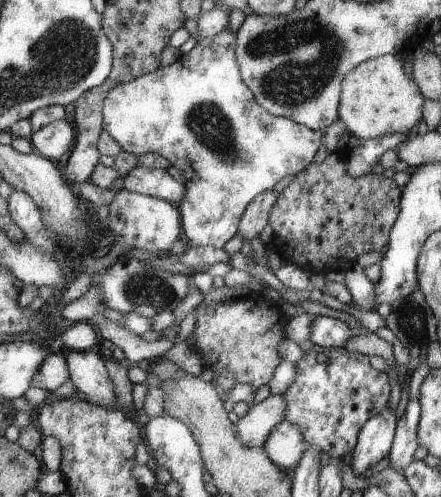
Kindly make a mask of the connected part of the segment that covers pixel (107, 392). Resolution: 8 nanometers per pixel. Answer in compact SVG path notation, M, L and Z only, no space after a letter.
M99 350L88 352L70 351L65 355L66 363L69 364L70 378L74 386L78 388L80 397L98 406L108 406L125 411L120 408L114 384L109 378L108 370L104 364L105 357Z

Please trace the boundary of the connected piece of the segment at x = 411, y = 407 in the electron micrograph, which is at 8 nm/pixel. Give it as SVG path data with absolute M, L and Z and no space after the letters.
M409 400L404 414L397 422L392 448L388 454L389 467L404 470L414 461L414 453L419 447L417 429L420 418L419 400Z

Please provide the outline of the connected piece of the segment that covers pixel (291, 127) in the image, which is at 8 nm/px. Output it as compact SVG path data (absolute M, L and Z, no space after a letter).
M222 30L220 34L214 37L205 37L197 39L198 43L188 54L181 54L178 60L170 66L159 66L158 70L139 78L125 80L119 86L116 86L108 95L104 107L104 132L108 132L118 144L121 151L129 152L135 157L148 153L159 154L162 158L166 158L171 166L176 166L182 172L183 184L185 187L185 196L178 209L181 211L182 227L184 228L183 240L187 246L199 248L204 246L214 246L214 248L222 249L233 237L240 232L241 218L245 215L245 211L253 203L254 198L258 194L273 190L284 177L294 177L302 173L310 166L310 162L314 160L318 148L322 146L323 132L311 130L309 127L302 126L301 123L293 122L292 119L278 118L273 116L264 107L257 103L256 96L250 91L248 84L244 82L244 76L241 75L240 64L237 62L237 34L232 30Z

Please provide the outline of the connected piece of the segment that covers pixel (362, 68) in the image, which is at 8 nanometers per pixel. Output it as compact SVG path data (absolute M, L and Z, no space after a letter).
M386 54L367 59L350 72L342 85L339 119L357 138L384 138L389 134L406 134L417 128L424 108L424 96L412 74L404 72L404 57Z

